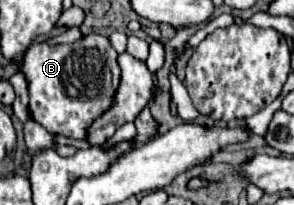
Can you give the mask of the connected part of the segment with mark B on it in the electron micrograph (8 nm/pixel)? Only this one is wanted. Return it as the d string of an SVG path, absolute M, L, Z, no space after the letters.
M97 33L69 45L35 43L29 47L23 73L29 85L29 107L33 121L41 123L55 135L71 139L87 139L87 131L95 119L111 109L121 79L117 51L109 39Z

